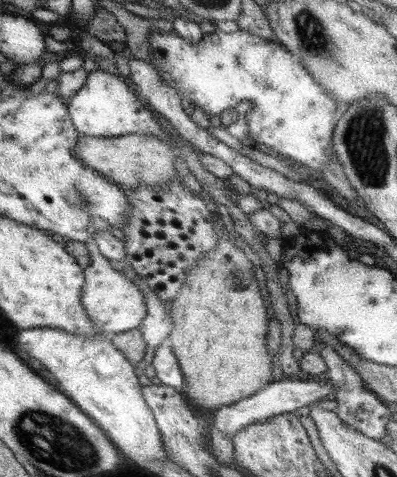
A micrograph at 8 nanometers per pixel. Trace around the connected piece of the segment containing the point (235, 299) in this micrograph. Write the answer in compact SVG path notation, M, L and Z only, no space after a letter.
M218 223L216 248L191 270L172 303L174 326L167 342L184 376L182 394L189 405L214 412L257 395L274 380L272 354L267 346L267 306L247 255Z

